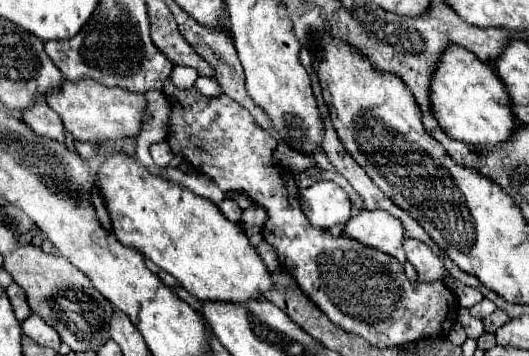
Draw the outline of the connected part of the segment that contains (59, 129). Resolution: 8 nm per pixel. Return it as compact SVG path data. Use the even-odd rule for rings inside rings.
M38 99L36 105L28 107L22 111L22 121L26 125L30 125L38 135L46 135L54 141L64 141L64 125L58 117L58 113L54 113L44 99Z

